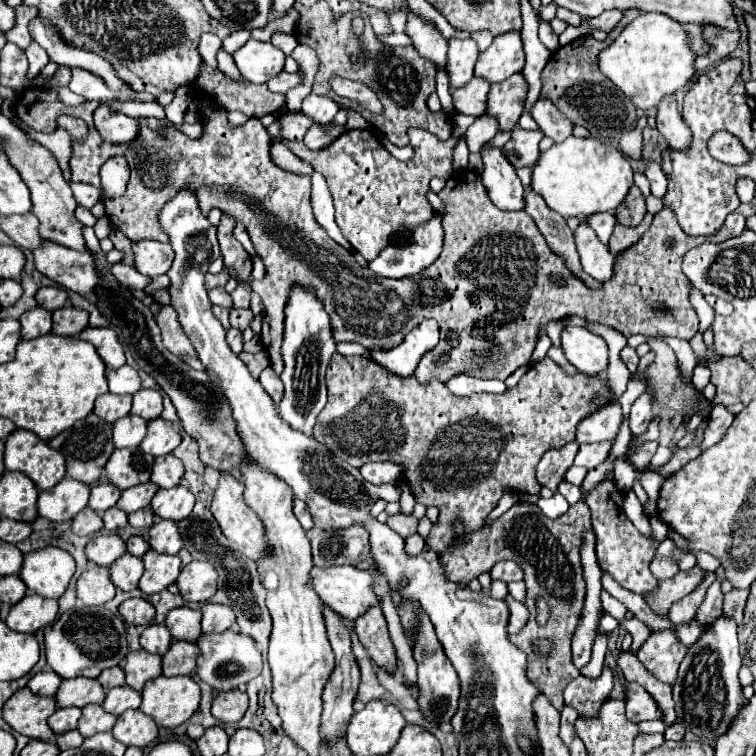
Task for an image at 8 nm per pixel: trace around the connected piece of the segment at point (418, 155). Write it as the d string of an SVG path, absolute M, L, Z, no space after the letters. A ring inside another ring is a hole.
M410 128L407 135L414 149L414 156L408 162L396 160L386 148L382 148L372 130L346 130L322 150L310 150L306 146L300 148L296 142L292 146L294 154L310 162L314 170L326 178L336 206L336 222L344 238L368 262L390 244L392 234L402 228L410 228L412 224L422 226L436 214L426 198L430 180L434 176L448 178L454 172L452 148L456 138L442 142L434 134L420 128Z

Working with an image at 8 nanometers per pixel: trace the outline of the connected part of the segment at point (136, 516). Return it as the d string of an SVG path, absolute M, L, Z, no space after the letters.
M150 508L136 510L136 512L128 514L128 524L134 528L150 528L154 524L154 512Z

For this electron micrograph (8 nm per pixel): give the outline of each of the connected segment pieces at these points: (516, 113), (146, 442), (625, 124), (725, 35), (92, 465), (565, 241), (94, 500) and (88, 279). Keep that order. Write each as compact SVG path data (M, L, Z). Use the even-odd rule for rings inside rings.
M522 72L512 74L500 84L492 84L488 94L488 114L498 118L500 130L512 130L522 114L528 84Z
M154 418L148 422L146 438L142 440L140 448L152 456L166 456L180 444L180 434L174 430L172 422L164 418Z
M580 36L568 46L558 48L542 70L540 90L540 96L550 98L572 124L588 128L590 134L600 140L630 130L636 122L634 104L598 68L598 54L604 46L606 40L598 42L592 36Z
M702 28L704 30L704 38L714 46L714 50L708 56L700 56L696 60L696 70L710 70L714 68L720 60L724 60L730 52L734 52L734 48L738 46L740 40L740 32L722 32L718 28Z
M88 414L86 418L78 420L72 428L54 436L50 440L50 446L56 448L66 458L66 472L68 472L70 478L80 480L84 484L94 484L100 478L100 474L104 470L104 464L108 462L108 458L114 450L112 424L100 420L96 414Z
M532 188L526 190L524 202L526 202L524 210L532 216L532 220L534 220L536 226L538 226L538 230L540 230L542 236L546 238L548 246L550 246L556 254L564 256L568 268L570 268L572 272L576 272L576 276L584 278L586 284L590 284L592 288L598 288L600 282L592 282L590 276L586 276L584 270L580 268L578 252L576 252L576 244L574 244L574 234L572 234L572 230L568 228L566 218L560 216L560 214L556 214L556 212L552 212L552 210L544 204L544 198L542 198L538 192L534 192Z
M106 482L106 484L96 484L96 486L90 488L88 506L90 506L92 510L96 510L96 512L106 512L108 508L116 506L118 498L120 498L120 490L118 490L114 484L110 484L110 482Z
M44 242L44 246L34 252L34 262L44 276L80 296L92 294L100 284L92 254L88 256L86 252L72 252L70 248Z

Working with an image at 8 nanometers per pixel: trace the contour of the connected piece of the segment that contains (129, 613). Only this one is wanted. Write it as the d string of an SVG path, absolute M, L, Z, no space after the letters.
M130 598L120 604L118 612L128 624L150 624L154 620L154 606L144 598Z

